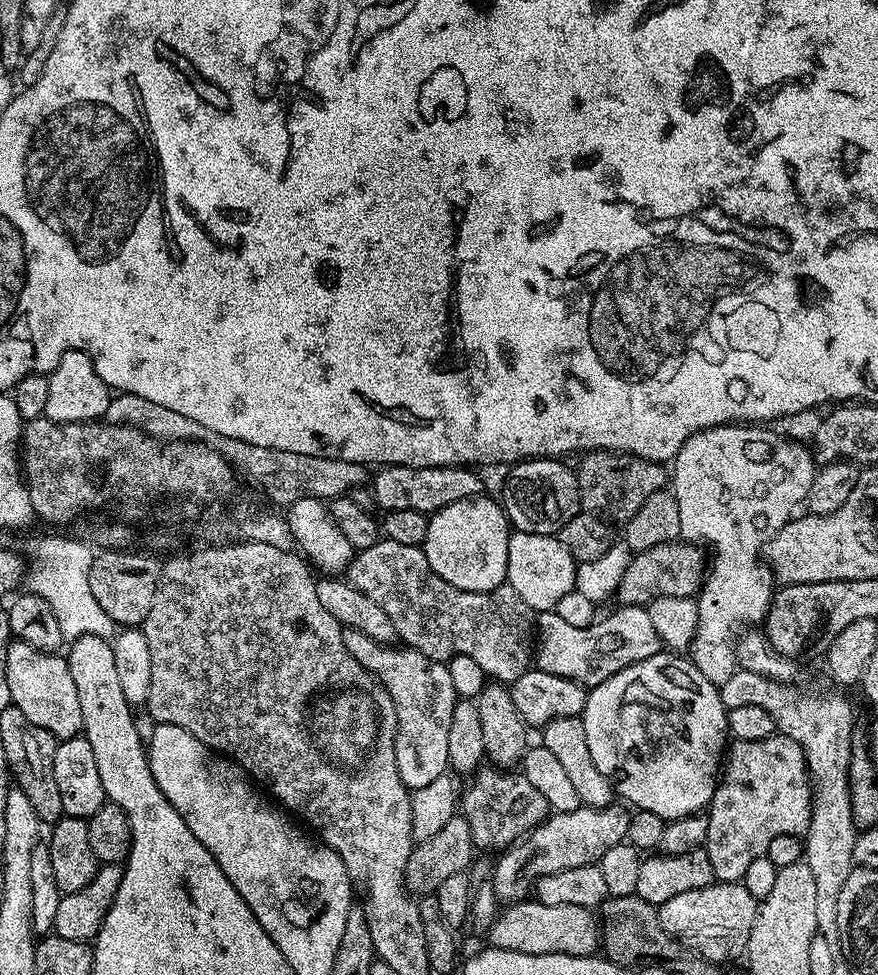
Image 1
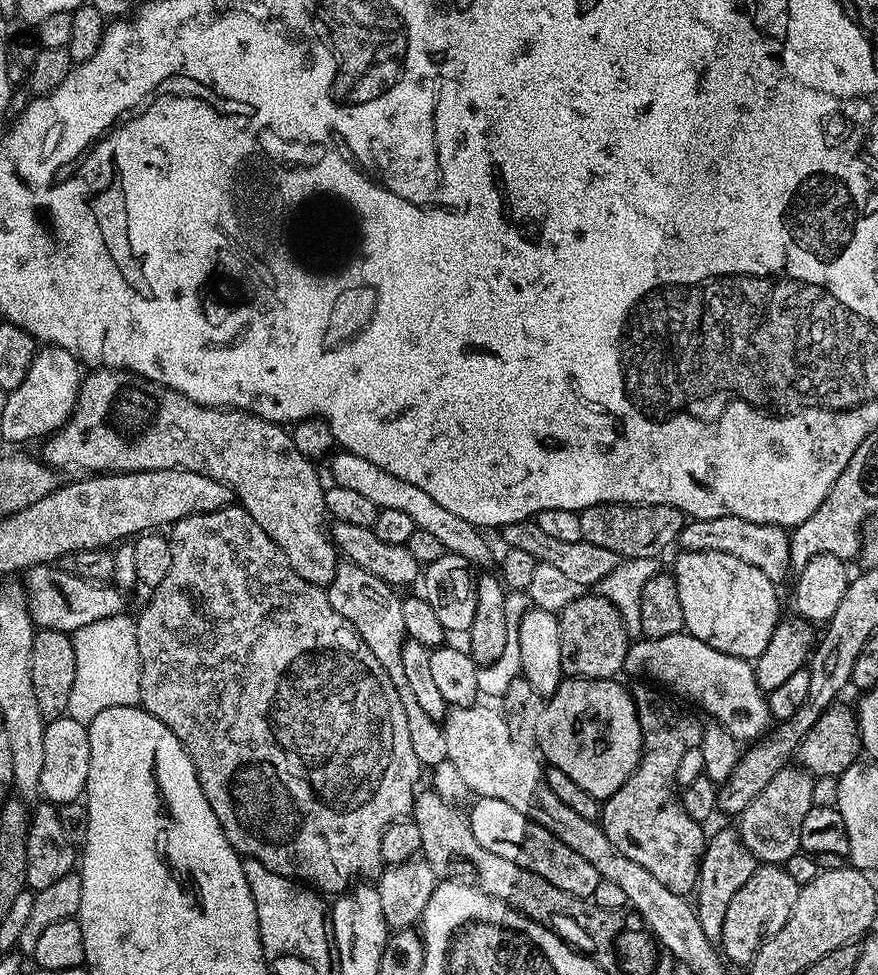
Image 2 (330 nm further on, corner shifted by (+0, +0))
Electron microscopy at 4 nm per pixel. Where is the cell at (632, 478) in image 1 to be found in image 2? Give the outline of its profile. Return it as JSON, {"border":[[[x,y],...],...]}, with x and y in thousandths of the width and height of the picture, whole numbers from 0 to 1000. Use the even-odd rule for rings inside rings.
{"border":[[[682,517],[661,526],[663,554],[689,564],[699,564],[708,572],[747,572],[774,553],[781,530],[768,519],[757,517]]]}

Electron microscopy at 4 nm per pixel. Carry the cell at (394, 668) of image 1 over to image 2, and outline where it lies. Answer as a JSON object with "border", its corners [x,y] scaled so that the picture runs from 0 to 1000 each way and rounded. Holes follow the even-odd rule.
{"border":[[[387,576],[383,579],[383,588],[371,601],[371,606],[376,613],[376,622],[380,622],[380,626],[385,626],[390,634],[401,639],[410,656],[417,658],[417,663],[421,663],[421,671],[426,671],[426,675],[435,679],[435,687],[444,691],[444,699],[449,699],[453,716],[458,716],[458,724],[462,728],[462,749],[467,749],[467,761],[479,785],[493,786],[509,779],[502,744],[491,738],[481,729],[481,724],[476,724],[476,719],[467,709],[467,703],[462,701],[462,690],[458,688],[458,663],[462,653],[458,642],[457,612],[451,611],[452,604],[435,597],[435,593],[426,593],[426,589],[412,585],[412,581]]]}

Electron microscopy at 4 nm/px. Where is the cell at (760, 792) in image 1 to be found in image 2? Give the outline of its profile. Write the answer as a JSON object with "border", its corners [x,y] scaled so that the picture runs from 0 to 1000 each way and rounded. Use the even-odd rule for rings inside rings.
{"border":[[[837,852],[834,853],[815,853],[805,858],[802,868],[802,878],[797,882],[797,901],[793,904],[790,912],[790,930],[795,946],[800,948],[800,955],[804,958],[804,962],[815,966],[819,965],[822,958],[822,945],[827,943],[827,932],[831,930],[831,921],[836,921],[836,917],[841,917],[841,913],[845,913],[845,909],[850,909],[850,905],[861,894],[863,884],[847,870],[847,865],[843,863],[842,856]]]}

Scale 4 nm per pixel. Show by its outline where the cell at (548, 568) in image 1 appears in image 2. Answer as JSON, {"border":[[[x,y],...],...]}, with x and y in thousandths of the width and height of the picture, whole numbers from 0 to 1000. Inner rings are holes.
{"border":[[[391,462],[377,465],[372,473],[374,480],[378,483],[377,495],[382,498],[394,498],[394,503],[403,503],[413,507],[418,513],[426,515],[431,522],[459,523],[466,531],[472,531],[472,539],[486,544],[491,550],[500,552],[507,567],[531,572],[534,579],[551,578],[556,574],[556,558],[551,555],[552,547],[542,538],[531,535],[531,531],[522,531],[522,527],[513,527],[485,503],[476,503],[468,494],[461,494],[450,486],[435,482],[435,478],[426,478],[426,474],[417,474],[417,470],[408,470],[408,466],[399,466]]]}

